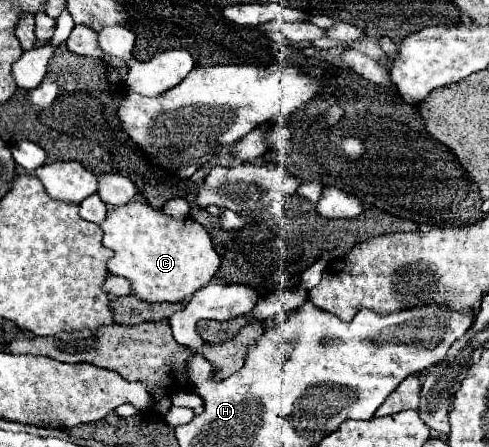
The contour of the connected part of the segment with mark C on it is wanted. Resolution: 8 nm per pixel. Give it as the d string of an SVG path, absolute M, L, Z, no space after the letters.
M130 201L126 205L118 205L112 211L108 211L106 219L100 223L100 229L104 231L104 245L114 251L114 257L108 259L108 271L112 275L120 275L130 279L132 283L132 295L148 301L148 303L182 303L188 297L192 297L198 289L208 285L212 277L216 275L220 267L220 255L214 251L212 239L206 233L206 229L190 219L174 219L166 213L162 213L156 207L150 207L150 203L144 201Z

